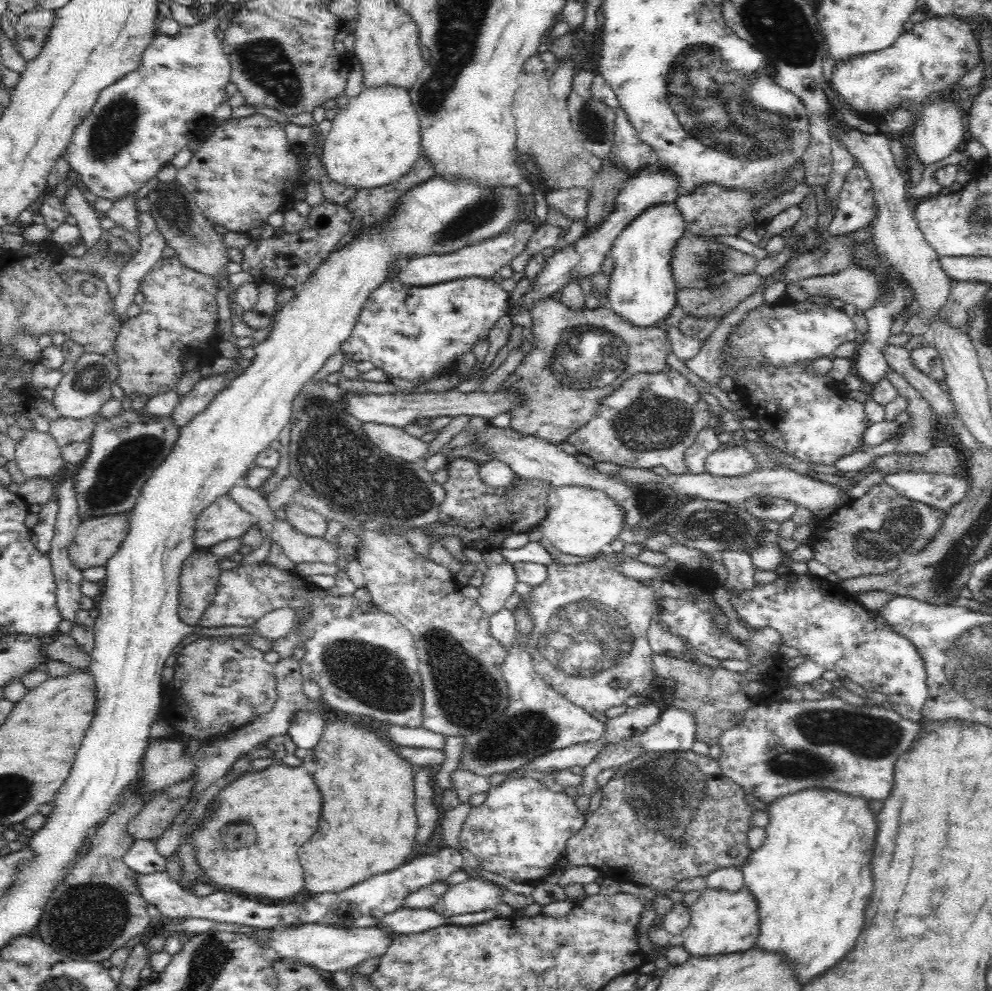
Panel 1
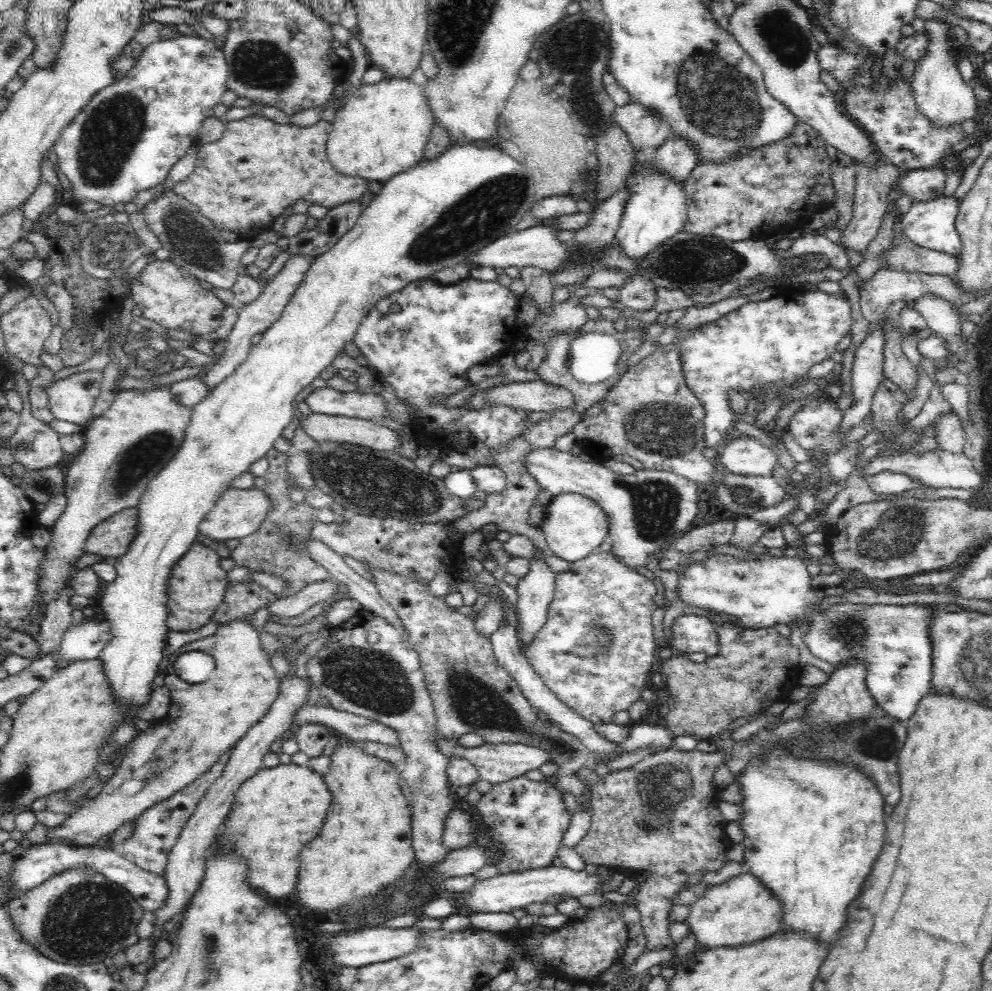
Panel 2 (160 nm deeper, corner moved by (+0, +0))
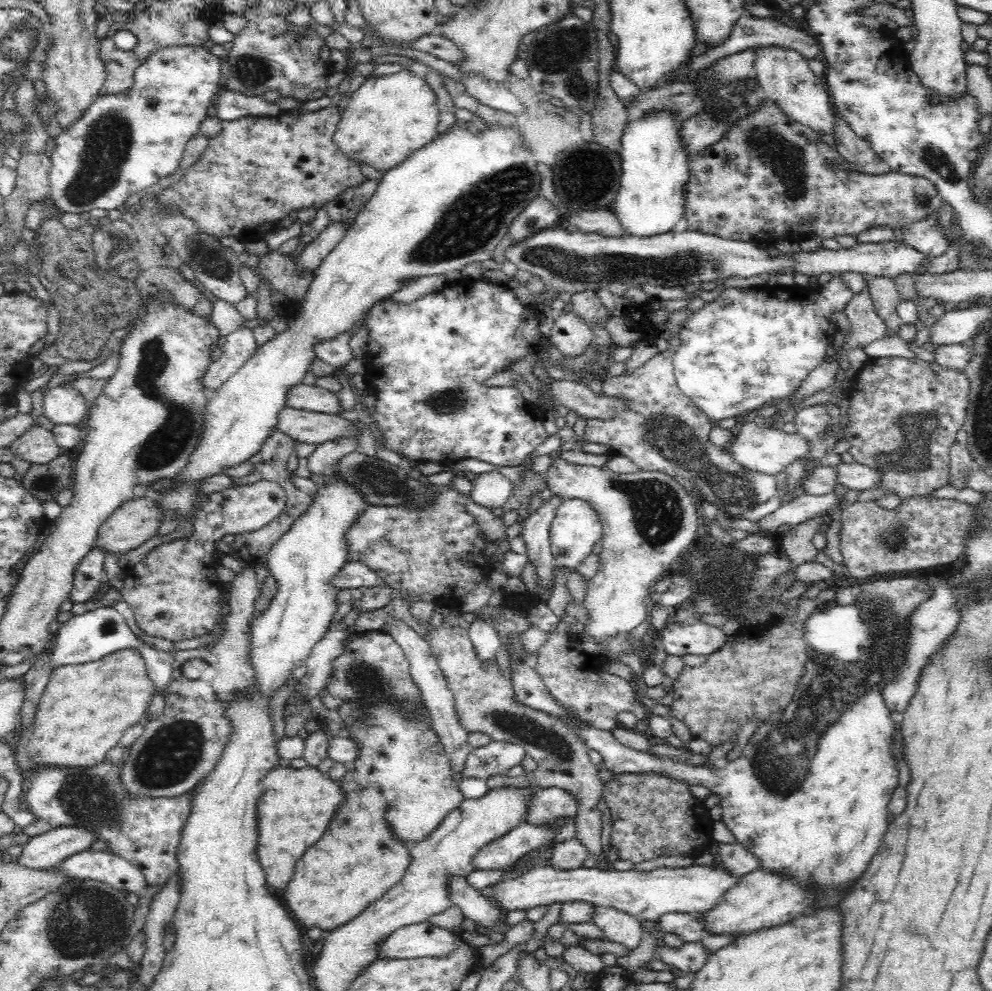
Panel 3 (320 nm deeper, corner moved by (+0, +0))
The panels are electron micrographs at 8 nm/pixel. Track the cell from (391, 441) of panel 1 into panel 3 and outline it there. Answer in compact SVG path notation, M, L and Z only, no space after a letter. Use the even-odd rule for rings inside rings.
M284 407L277 417L276 430L290 436L295 442L322 444L326 440L356 437L355 422L338 415L319 414L306 410Z

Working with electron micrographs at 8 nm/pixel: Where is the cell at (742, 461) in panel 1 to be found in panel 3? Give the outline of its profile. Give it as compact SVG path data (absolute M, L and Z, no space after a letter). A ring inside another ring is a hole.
M757 421L744 424L740 428L740 434L733 437L726 450L732 459L742 467L750 471L776 476L776 474L784 472L795 461L806 458L810 452L809 444L810 441L805 440L796 432L788 434L780 429L763 427L761 422Z

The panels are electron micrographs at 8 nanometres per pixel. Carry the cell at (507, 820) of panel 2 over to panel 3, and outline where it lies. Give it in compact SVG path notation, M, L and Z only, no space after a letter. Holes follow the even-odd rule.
M545 788L538 791L530 800L524 823L546 826L554 824L558 818L575 817L578 799L561 788Z

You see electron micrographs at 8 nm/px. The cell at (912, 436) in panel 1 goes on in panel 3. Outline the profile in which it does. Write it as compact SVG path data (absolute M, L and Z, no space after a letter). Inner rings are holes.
M869 274L864 275L864 281L876 312L882 320L885 320L885 325L889 328L889 334L898 333L902 319L897 313L900 298L896 283L892 278Z

